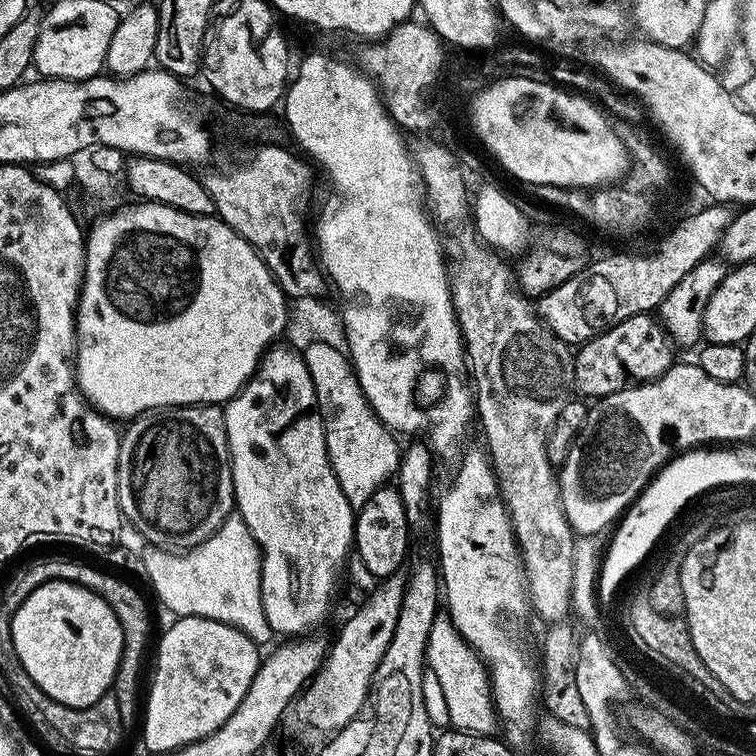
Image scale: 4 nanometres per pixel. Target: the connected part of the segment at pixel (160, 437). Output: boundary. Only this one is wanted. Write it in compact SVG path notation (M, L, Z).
M215 404L154 408L125 428L118 454L118 502L125 521L158 548L187 550L206 542L236 506L224 408Z

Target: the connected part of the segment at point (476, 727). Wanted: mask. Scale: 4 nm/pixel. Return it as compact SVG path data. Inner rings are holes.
M437 611L434 622L430 626L426 664L430 669L430 674L438 678L438 682L442 685L442 694L446 697L446 708L450 710L450 718L452 719L451 727L453 729L462 732L488 734L493 731L492 727L497 727L498 713L492 699L492 686L488 669L479 654L476 653L476 649L471 648L471 646L460 637L460 632L454 626L452 619L449 618L447 611Z

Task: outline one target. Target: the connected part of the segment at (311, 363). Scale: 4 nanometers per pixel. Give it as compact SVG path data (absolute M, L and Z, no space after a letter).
M311 341L302 348L302 355L306 362L306 370L310 370L310 382L314 382L316 408L323 416L325 442L332 468L342 486L342 494L346 494L353 509L359 510L376 489L385 487L397 475L402 453L401 445L396 445L397 437L374 414L368 399L362 394L360 383L356 381L356 374L352 371L347 355L339 347L327 342Z

